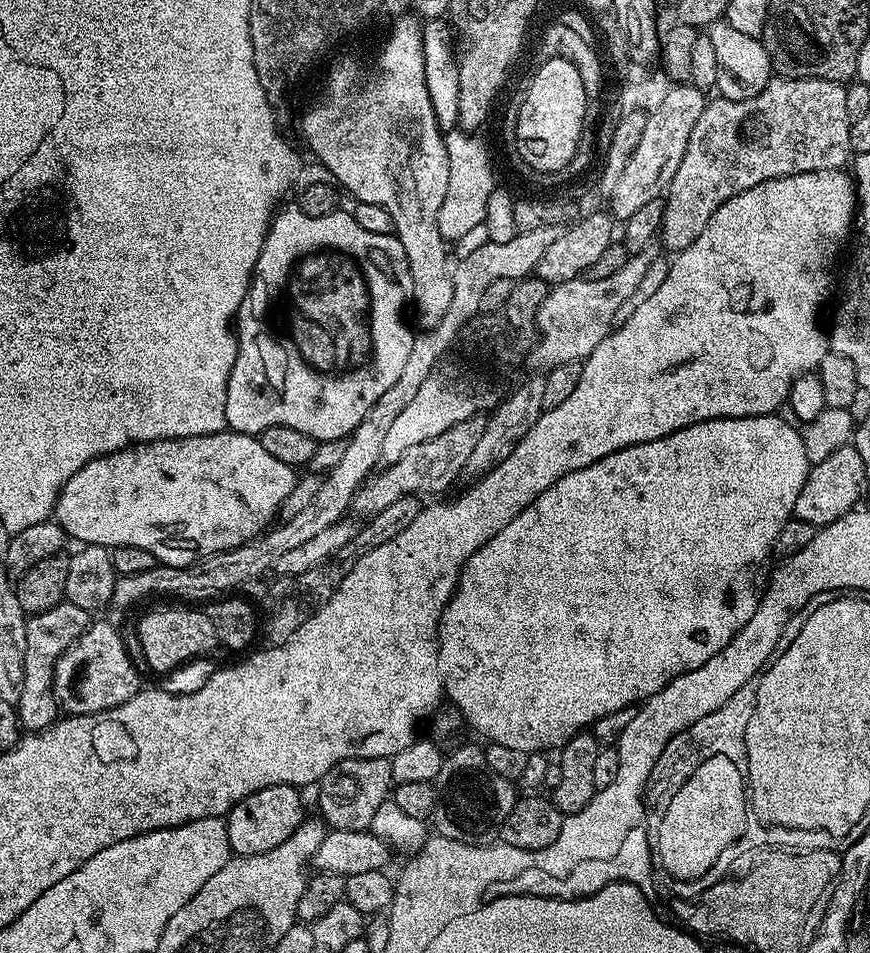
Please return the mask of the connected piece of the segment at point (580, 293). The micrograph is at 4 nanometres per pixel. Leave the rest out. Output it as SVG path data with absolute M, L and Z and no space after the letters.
M652 250L637 252L629 255L626 266L610 274L610 278L577 278L549 287L547 296L537 311L539 339L530 355L531 362L540 367L537 369L547 370L559 364L575 364L587 360L594 346L598 346L602 338L612 333L618 306L634 293L642 281L642 276L657 257L657 253Z

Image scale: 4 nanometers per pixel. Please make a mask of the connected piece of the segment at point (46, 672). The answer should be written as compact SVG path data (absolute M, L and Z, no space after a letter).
M62 602L45 612L37 612L28 616L26 658L20 677L18 699L14 704L21 729L35 734L56 723L58 705L56 695L52 693L52 675L60 655L87 630L89 623L89 612L82 610L82 606L74 606L67 602Z

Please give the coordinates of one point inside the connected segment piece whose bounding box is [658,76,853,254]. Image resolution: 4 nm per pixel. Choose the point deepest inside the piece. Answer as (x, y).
(794, 125)

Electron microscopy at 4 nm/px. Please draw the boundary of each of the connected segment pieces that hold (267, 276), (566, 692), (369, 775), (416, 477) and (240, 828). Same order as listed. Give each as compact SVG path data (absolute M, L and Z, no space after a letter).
M298 206L281 207L272 217L268 225L268 233L262 242L262 250L258 254L258 262L252 271L252 280L248 284L248 293L240 309L236 312L234 331L236 333L236 357L230 370L230 382L226 386L226 425L233 432L259 434L270 426L286 426L290 430L298 430L318 442L325 440L344 440L366 418L366 410L398 382L398 374L406 366L406 357L412 349L414 332L408 329L404 321L404 307L409 307L412 295L412 279L408 269L406 250L397 236L386 234L370 234L362 230L358 222L354 222L351 211L337 210L330 214L311 216Z
M771 414L769 416L726 416L719 420L698 422L688 428L672 432L669 436L663 436L645 444L635 444L629 448L618 450L614 454L606 454L606 458L602 458L582 470L574 470L570 474L558 478L558 482L554 482L554 486L550 486L550 490L542 490L542 494L538 494L538 498L534 498L534 502L530 502L530 506L526 506L526 510L522 510L522 514L518 514L518 518L514 518L514 522L510 522L502 530L498 530L498 534L494 534L494 538L490 538L490 542L486 542L486 546L482 546L468 559L466 566L460 571L460 581L456 587L456 592L450 598L450 602L440 619L438 670L444 683L444 696L454 706L458 706L458 710L462 710L469 729L475 735L477 732L478 735L485 736L485 741L510 746L511 749L522 750L529 754L548 752L551 748L560 750L563 749L565 744L570 743L574 737L581 735L585 730L591 729L588 727L595 720L600 720L603 716L612 716L615 712L620 712L623 708L630 707L631 704L639 705L641 702L651 698L652 695L657 694L658 691L663 690L667 682L672 678L684 674L686 671L698 670L713 663L716 651L722 647L720 644L720 608L756 608L758 606L760 597L764 595L764 590L767 588L770 579L768 559L772 556L772 547L775 546L776 539L783 534L784 527L788 524L788 519L790 521L793 519L794 502L798 502L798 494L802 494L802 486L808 477L810 465L806 458L806 446L804 445L801 429L795 423L792 423L793 425L787 424L782 417L783 415L780 414Z
M350 758L340 760L318 781L320 812L325 825L338 831L369 831L374 814L389 799L394 788L389 758Z
M481 414L472 416L466 421L450 424L442 434L430 438L426 442L418 442L398 458L398 462L381 467L379 471L368 477L356 491L352 500L351 511L363 518L371 518L386 510L386 506L398 502L398 498L424 492L444 492L456 479L461 479L466 458L474 446L478 446L478 438L482 438L482 430L486 430L488 416Z
M275 784L239 800L226 817L229 849L238 856L253 856L282 846L306 819L300 792L299 787L290 784Z

